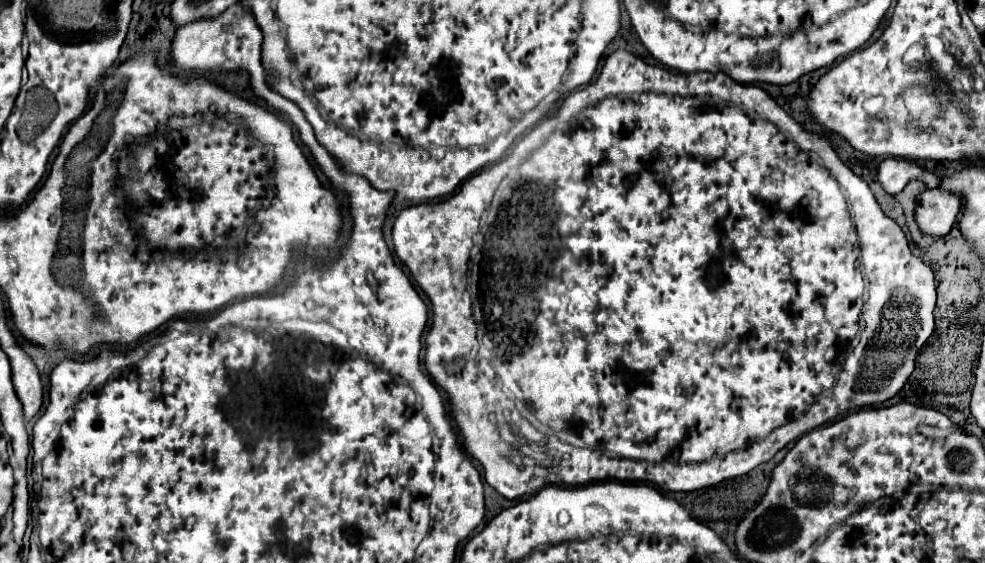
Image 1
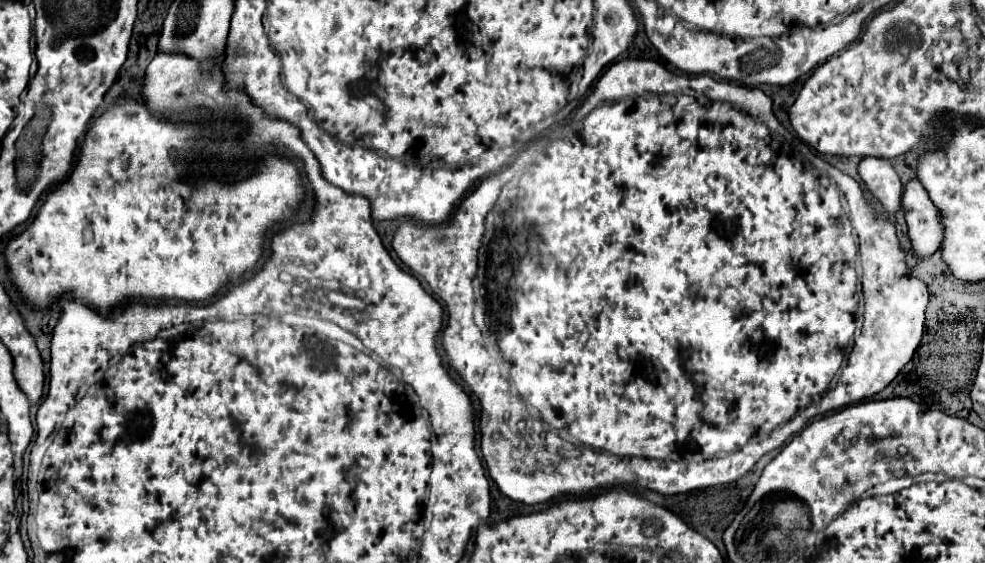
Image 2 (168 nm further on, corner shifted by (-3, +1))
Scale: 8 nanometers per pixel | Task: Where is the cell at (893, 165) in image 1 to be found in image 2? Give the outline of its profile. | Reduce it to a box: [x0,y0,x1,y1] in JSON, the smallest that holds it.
[857,157,901,213]

